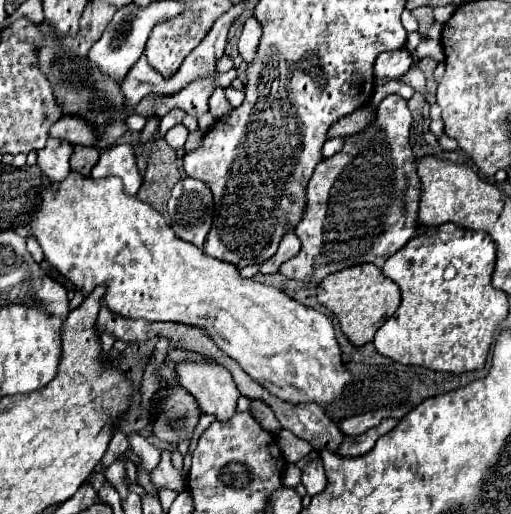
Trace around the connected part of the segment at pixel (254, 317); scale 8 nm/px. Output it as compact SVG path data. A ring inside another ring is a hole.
M69 172L69 176L61 182L51 182L49 188L43 188L43 202L35 214L35 218L31 220L31 234L39 240L45 258L51 262L51 266L55 266L67 280L73 282L73 286L77 288L77 292L81 292L83 296L89 296L97 286L105 286L105 296L103 296L103 304L107 304L107 308L115 314L121 314L125 318L143 318L143 320L151 320L151 322L183 322L183 324L191 324L191 326L199 326L203 328L213 342L227 354L231 356L255 382L259 382L263 388L267 388L273 396L277 396L279 400L285 400L289 404L301 404L301 402L315 402L319 404L323 410L327 406L331 406L335 400L341 398L343 390L347 388L349 382L353 382L353 374L345 368L343 360L341 360L341 348L339 342L335 338L335 330L333 330L333 322L329 320L329 316L307 308L303 304L299 304L297 300L289 298L285 292L273 288L273 286L265 286L261 282L255 280L247 280L239 276L239 270L233 264L215 260L211 256L205 256L201 252L201 248L197 248L191 242L185 242L181 238L175 236L175 232L171 230L171 226L163 220L163 216L153 210L149 204L141 202L137 196L127 196L123 192L123 184L119 178L101 178L101 180L93 180L89 176L81 176L77 172Z

